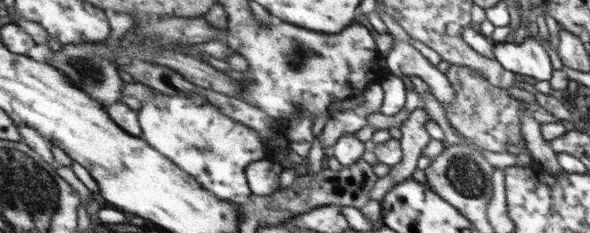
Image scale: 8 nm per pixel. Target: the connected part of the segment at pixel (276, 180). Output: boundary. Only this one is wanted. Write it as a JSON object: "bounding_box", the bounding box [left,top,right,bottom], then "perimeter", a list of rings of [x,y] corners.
{"bounding_box":[246,158,284,195],"perimeter":[[[276,158],[258,160],[246,168],[249,186],[254,194],[272,195],[278,191],[284,167]]]}

